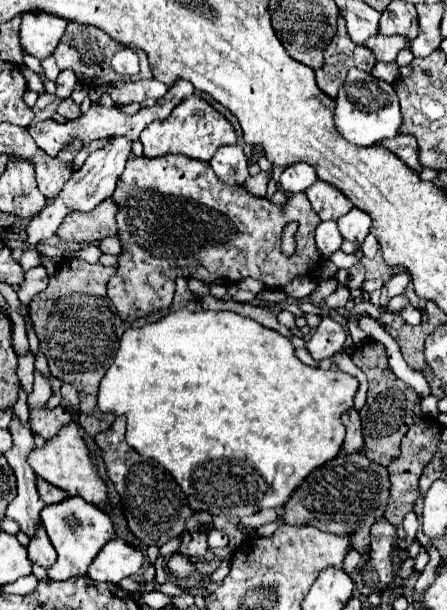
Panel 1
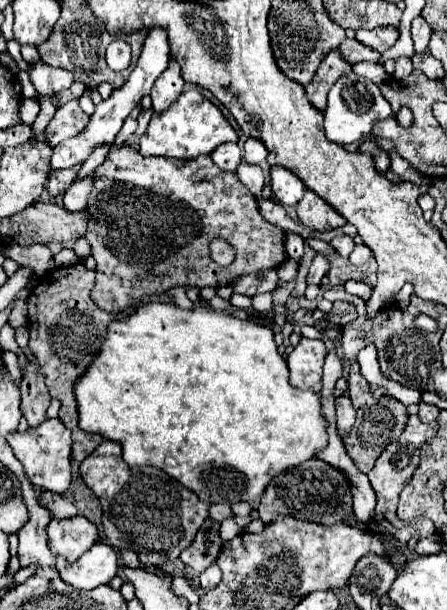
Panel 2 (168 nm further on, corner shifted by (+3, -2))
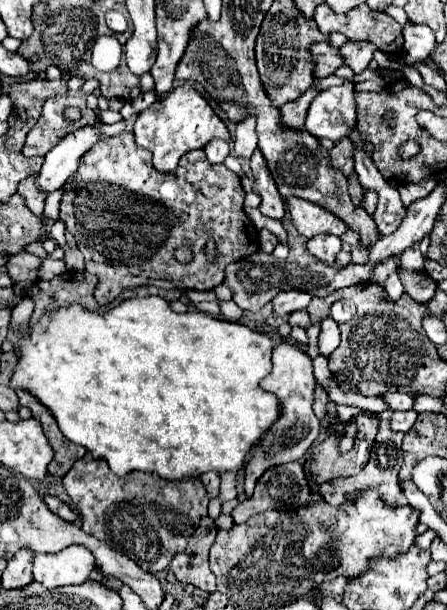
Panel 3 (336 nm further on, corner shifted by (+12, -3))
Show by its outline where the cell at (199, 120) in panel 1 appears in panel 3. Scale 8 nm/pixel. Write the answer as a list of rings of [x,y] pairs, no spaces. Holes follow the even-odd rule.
[[[188,83],[178,85],[168,95],[152,103],[146,111],[142,111],[134,125],[136,145],[144,147],[154,157],[154,167],[162,173],[170,173],[176,169],[180,157],[192,149],[204,149],[212,139],[230,139],[230,133],[222,119],[212,111],[206,99]]]

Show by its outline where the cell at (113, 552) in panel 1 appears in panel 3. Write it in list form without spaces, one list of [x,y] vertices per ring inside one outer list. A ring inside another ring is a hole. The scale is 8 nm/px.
[[[66,547],[58,553],[36,553],[34,579],[44,587],[82,585],[96,571],[96,559],[86,547]]]

